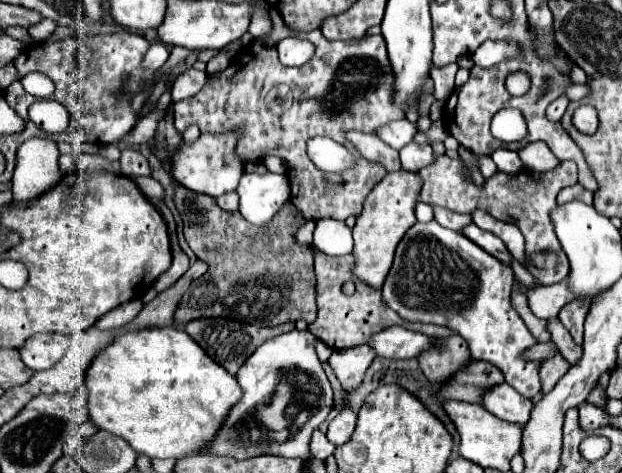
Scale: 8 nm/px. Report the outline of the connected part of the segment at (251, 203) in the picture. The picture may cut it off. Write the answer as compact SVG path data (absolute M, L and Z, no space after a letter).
M248 174L238 184L240 214L254 226L268 224L274 214L290 200L290 182L284 174Z

